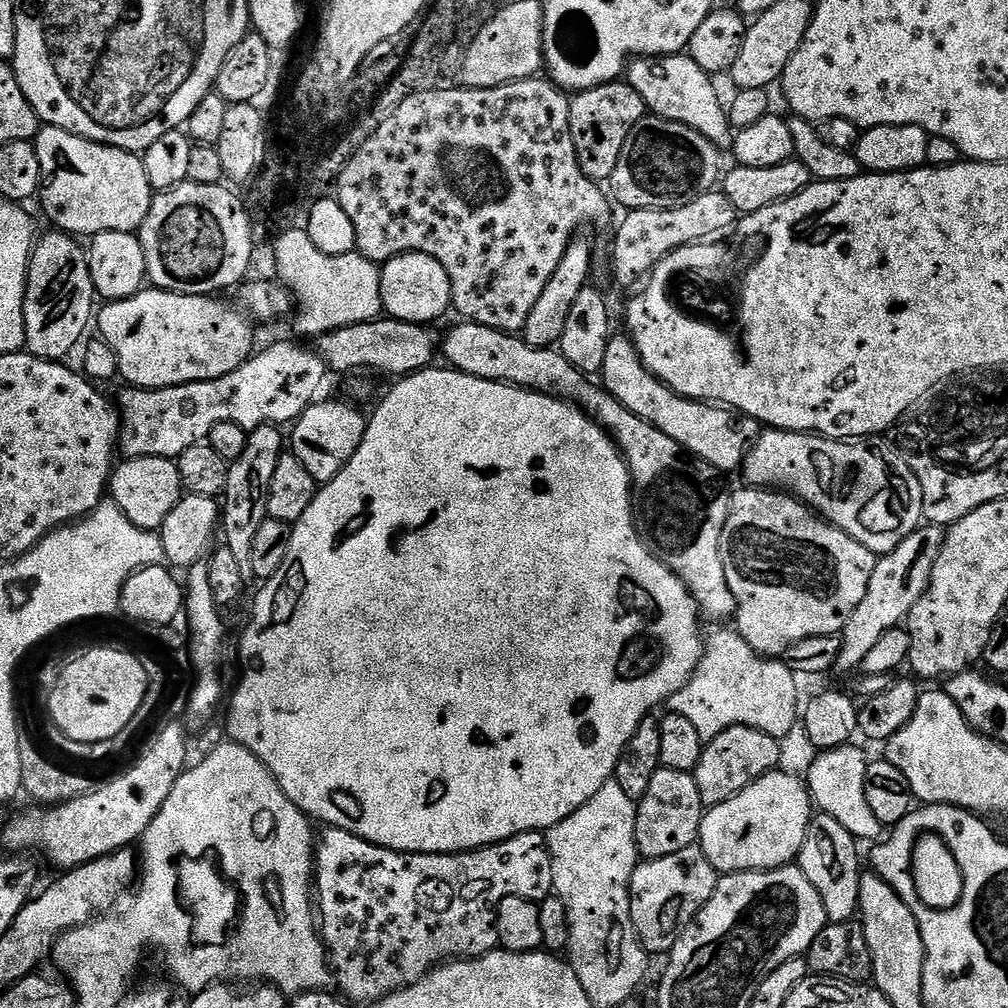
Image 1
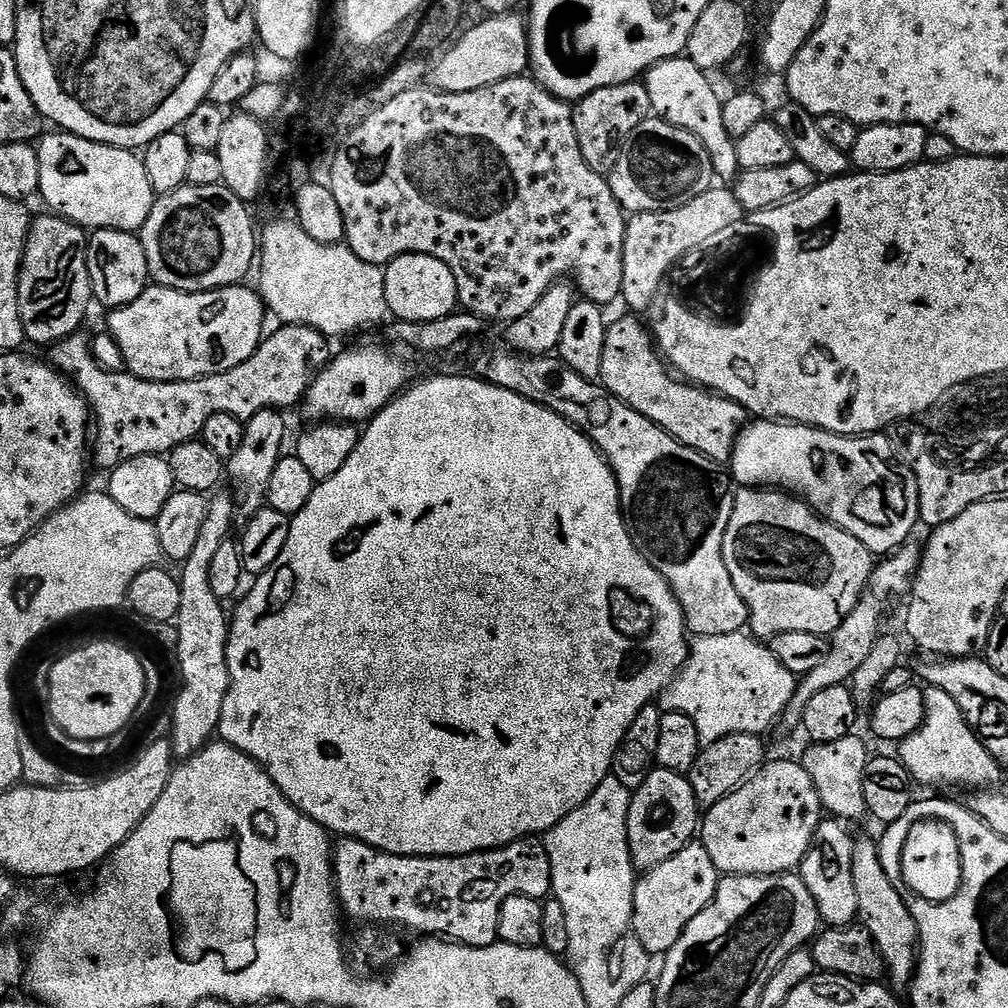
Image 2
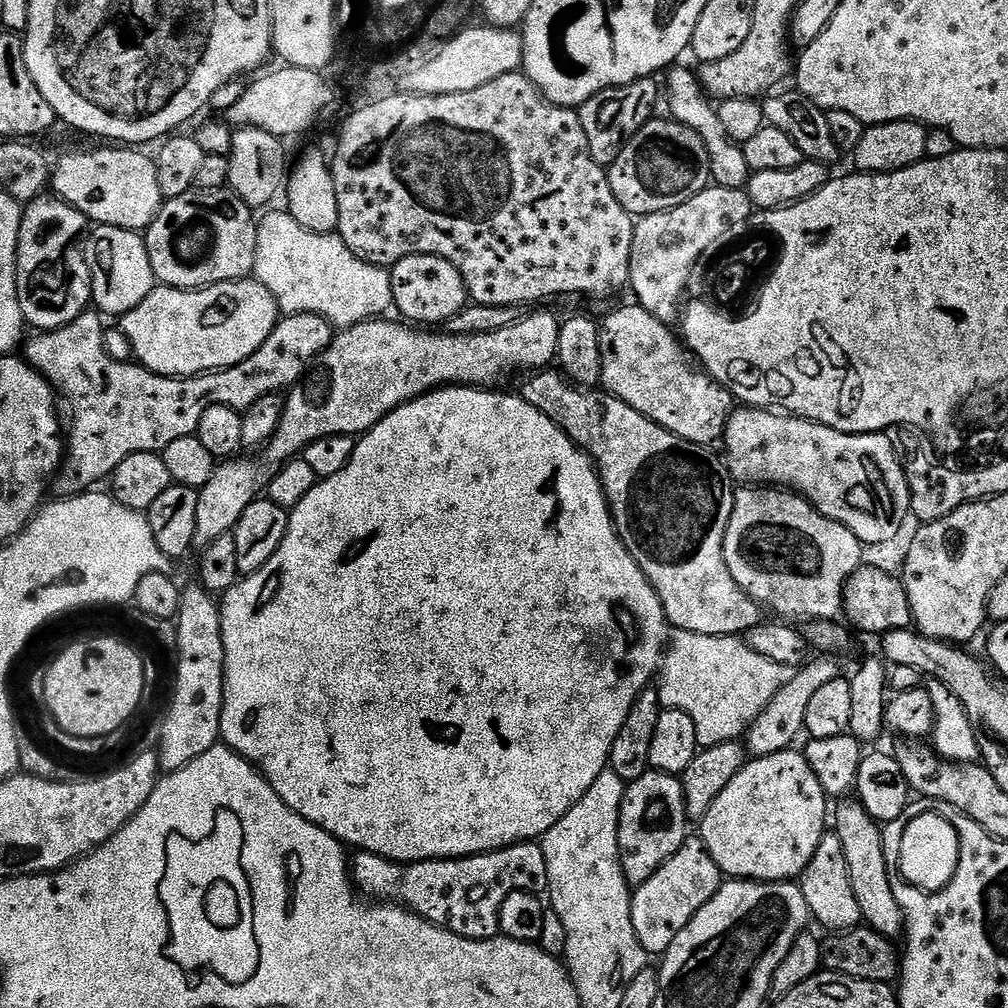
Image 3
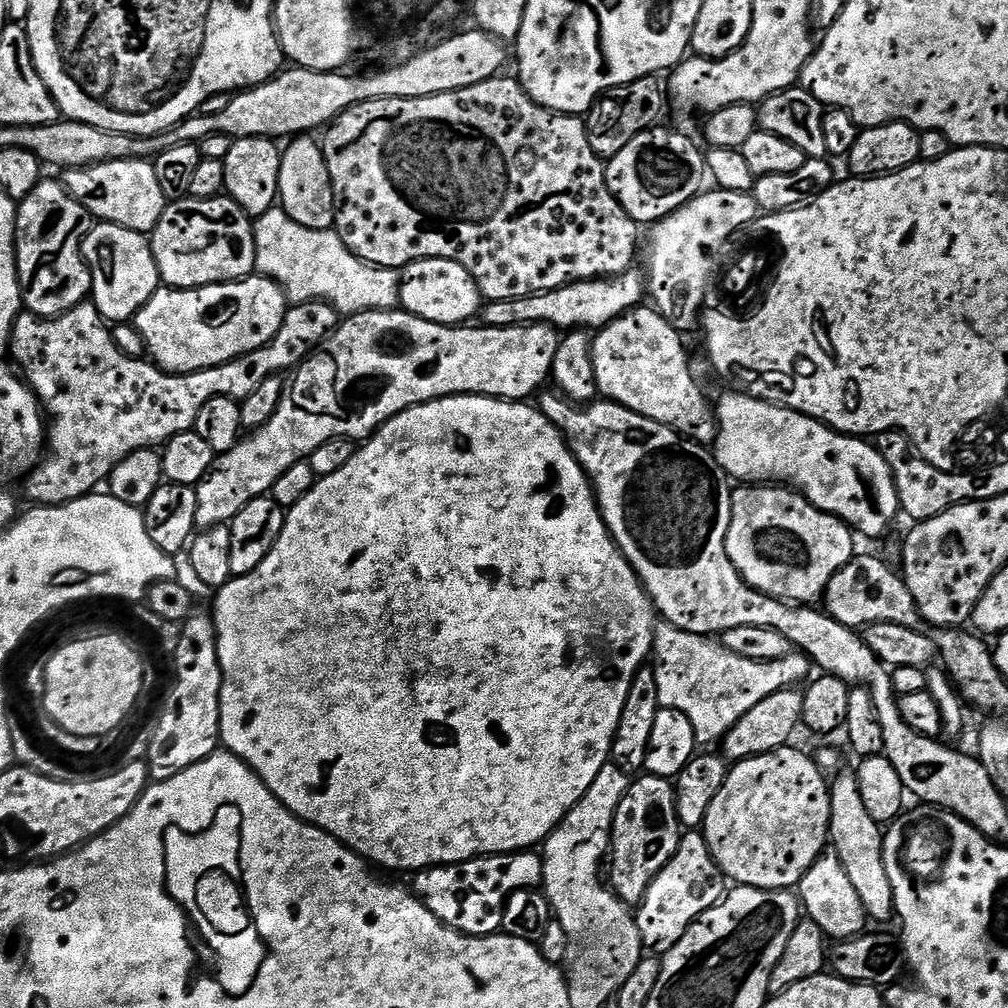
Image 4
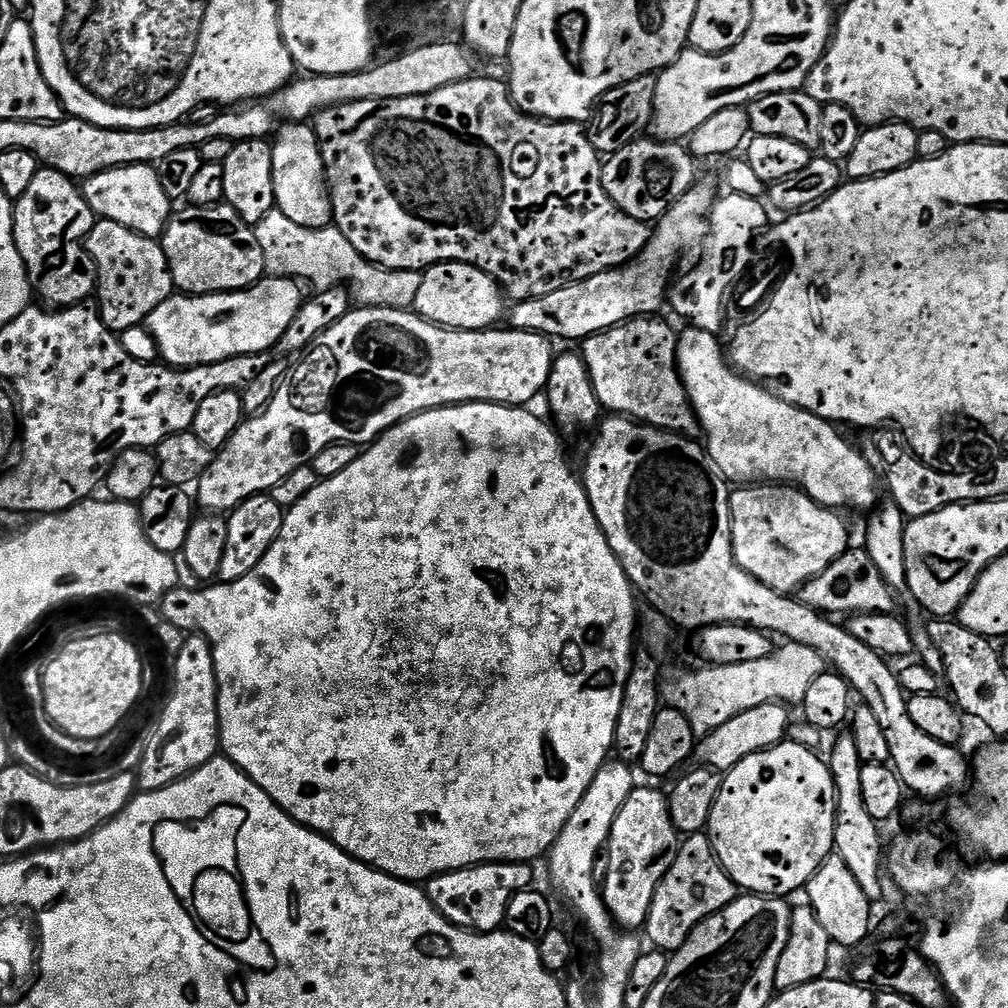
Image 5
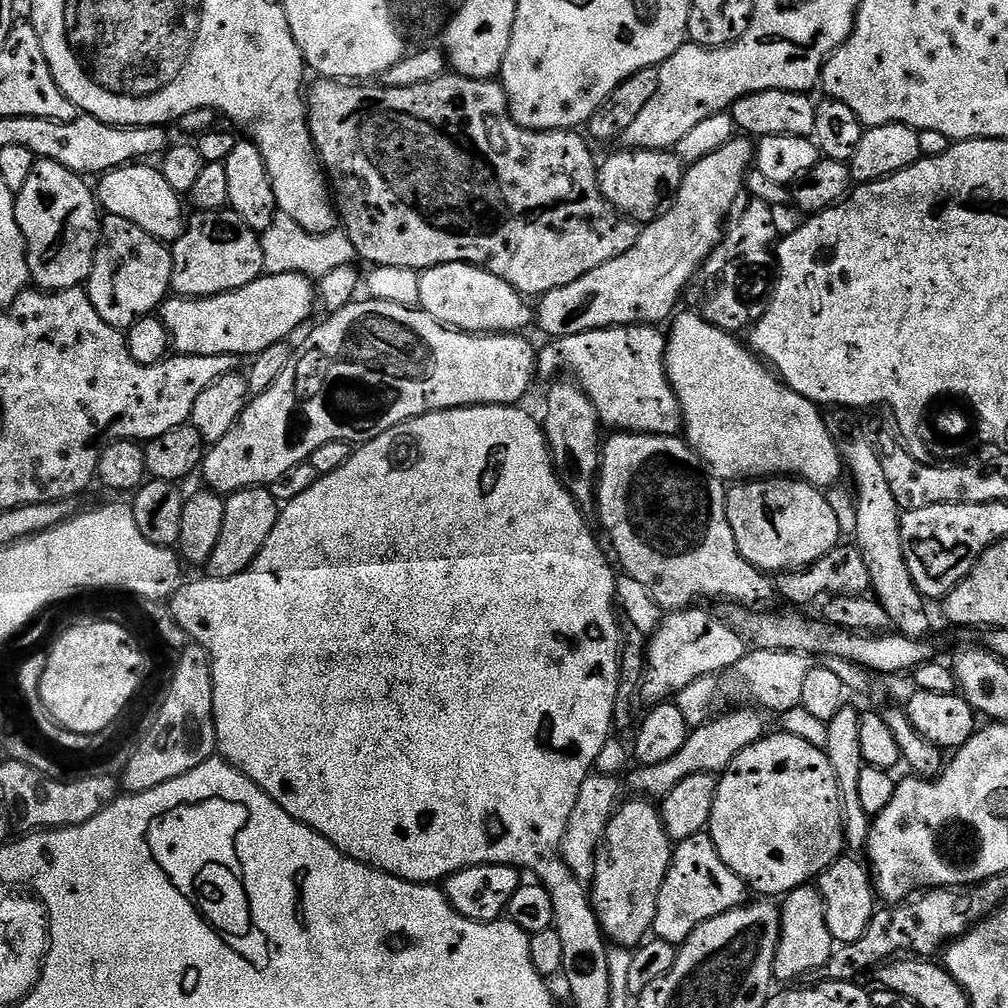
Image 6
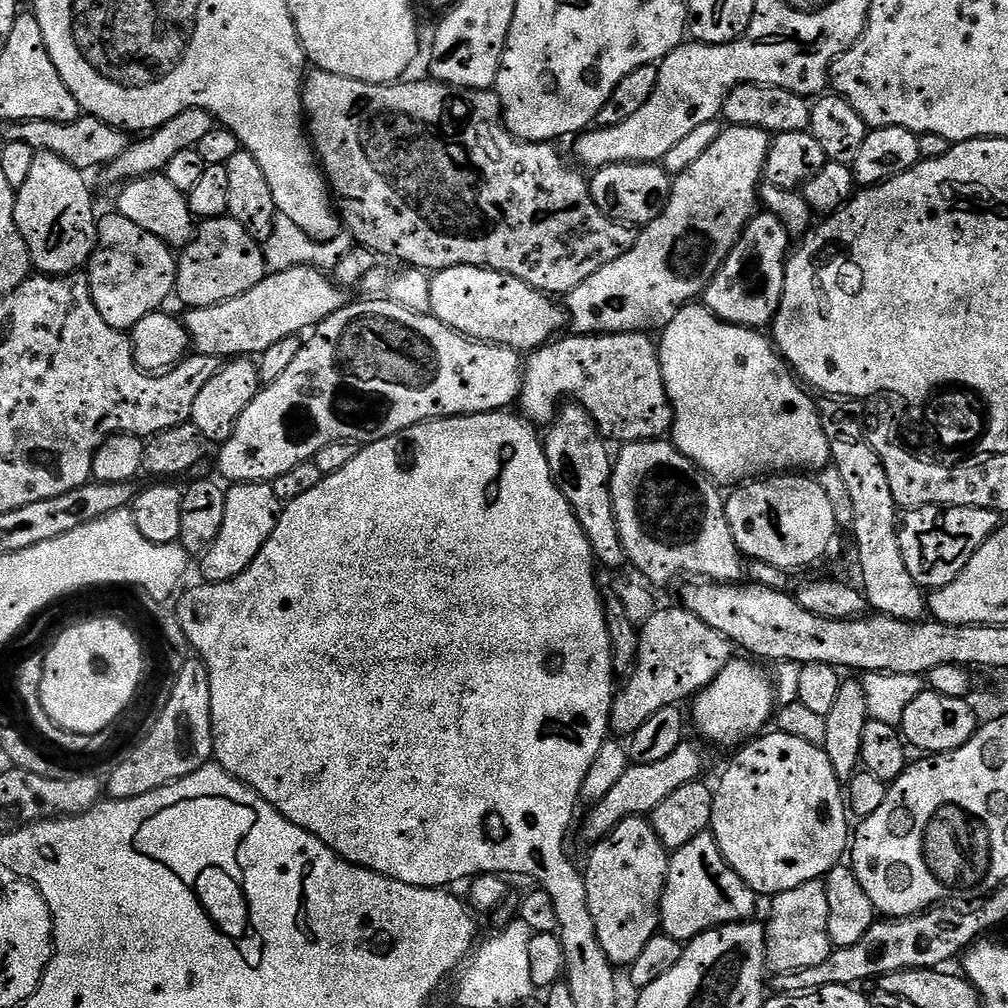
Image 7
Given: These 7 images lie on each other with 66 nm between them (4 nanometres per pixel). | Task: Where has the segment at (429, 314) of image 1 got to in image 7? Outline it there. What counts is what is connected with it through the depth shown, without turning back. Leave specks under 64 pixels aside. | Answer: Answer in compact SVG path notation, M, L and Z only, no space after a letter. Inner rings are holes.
M454 266L444 268L432 276L430 286L431 315L441 320L447 328L454 329L464 336L471 336L473 340L482 340L493 344L504 344L527 354L549 343L557 335L562 324L562 308L552 304L551 295L532 288L518 278L508 276L504 272L495 272L489 268L475 268L474 266Z

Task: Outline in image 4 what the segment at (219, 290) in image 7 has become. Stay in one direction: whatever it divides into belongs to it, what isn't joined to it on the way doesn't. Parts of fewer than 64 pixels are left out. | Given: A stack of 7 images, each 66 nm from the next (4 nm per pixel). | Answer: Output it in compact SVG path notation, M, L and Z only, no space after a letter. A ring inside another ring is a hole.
M221 194L218 196L211 196L205 200L194 200L185 198L182 200L171 201L165 207L162 218L158 218L156 229L150 233L150 243L153 252L156 253L156 258L160 266L161 281L169 288L201 288L202 286L210 286L211 284L228 284L231 280L243 280L245 276L253 275L256 269L256 246L255 246L255 230L253 228L253 221L247 214L238 206L238 202L234 202L231 196Z

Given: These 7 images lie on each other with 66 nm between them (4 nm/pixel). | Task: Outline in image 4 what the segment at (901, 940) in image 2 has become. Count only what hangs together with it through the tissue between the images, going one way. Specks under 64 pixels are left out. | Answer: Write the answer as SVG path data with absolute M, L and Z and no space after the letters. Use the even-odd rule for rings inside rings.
M841 771L831 781L830 791L832 797L828 838L831 847L838 854L843 868L846 869L846 874L850 877L850 883L858 893L858 898L862 898L862 906L867 910L869 917L873 921L893 919L896 907L894 890L890 890L890 877L886 874L884 861L885 829L874 818L870 818L866 805L862 802L862 790L858 790L855 771Z

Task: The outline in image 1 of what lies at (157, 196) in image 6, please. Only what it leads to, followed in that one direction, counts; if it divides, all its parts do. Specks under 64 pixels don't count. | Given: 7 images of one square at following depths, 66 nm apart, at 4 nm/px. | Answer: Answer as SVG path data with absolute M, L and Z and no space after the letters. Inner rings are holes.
M47 126L37 132L34 143L42 181L38 201L59 231L91 238L99 232L135 233L140 229L154 193L137 153Z

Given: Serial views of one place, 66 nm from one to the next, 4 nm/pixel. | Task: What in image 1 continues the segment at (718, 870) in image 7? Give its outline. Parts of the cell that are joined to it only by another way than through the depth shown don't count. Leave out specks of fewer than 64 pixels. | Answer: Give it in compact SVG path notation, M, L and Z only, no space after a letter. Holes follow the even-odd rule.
M698 846L678 850L678 854L666 854L666 858L637 863L628 893L630 914L644 951L649 954L671 952L684 928L714 894L717 879L716 868L710 866L706 854Z

